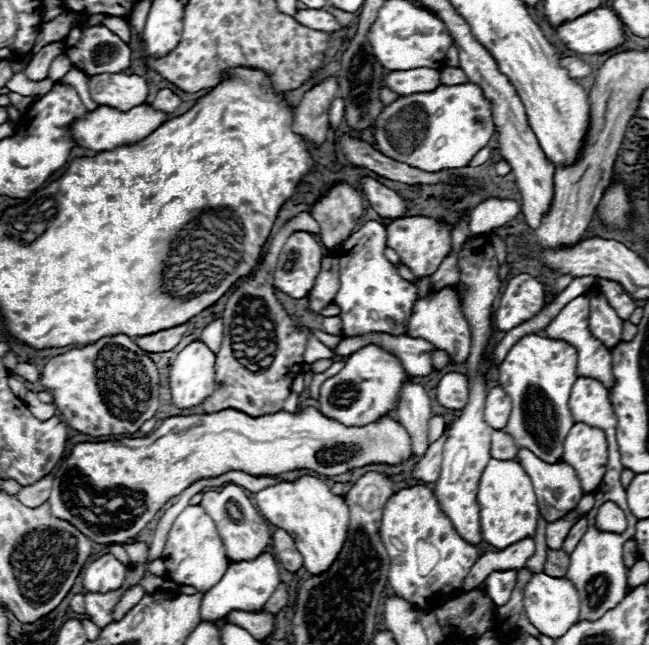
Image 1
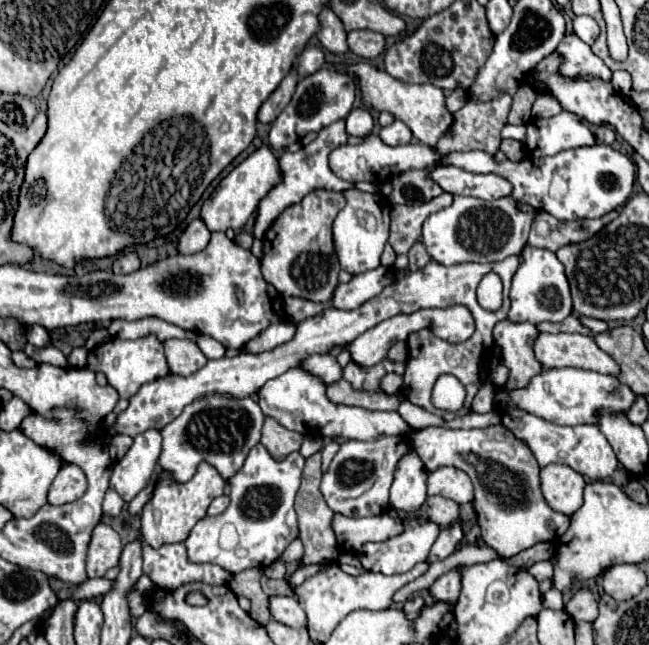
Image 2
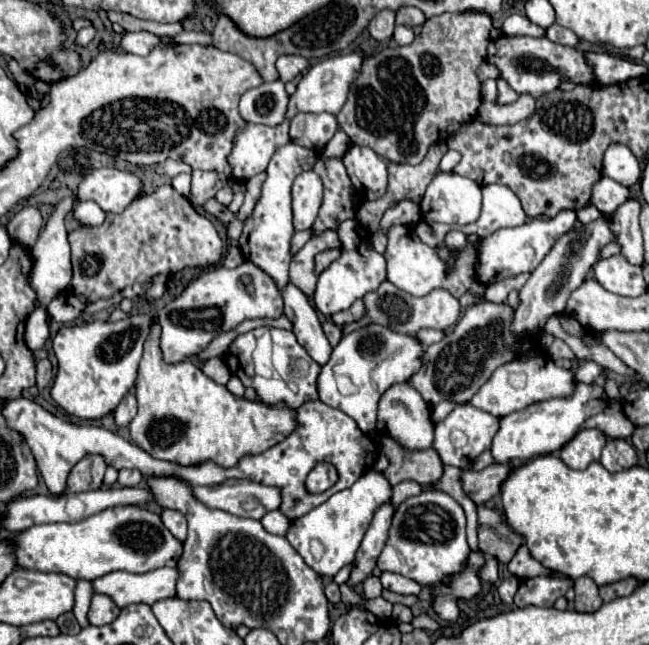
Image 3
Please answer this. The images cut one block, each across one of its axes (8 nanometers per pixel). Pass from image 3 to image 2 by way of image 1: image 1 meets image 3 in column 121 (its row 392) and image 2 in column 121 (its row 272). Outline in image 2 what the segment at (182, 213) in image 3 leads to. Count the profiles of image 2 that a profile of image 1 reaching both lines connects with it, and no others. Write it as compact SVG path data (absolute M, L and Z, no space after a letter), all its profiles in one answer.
M128 252L128 254L122 254L118 256L118 260L114 262L114 272L120 272L120 274L130 274L134 270L140 268L140 260L136 256L136 252Z

